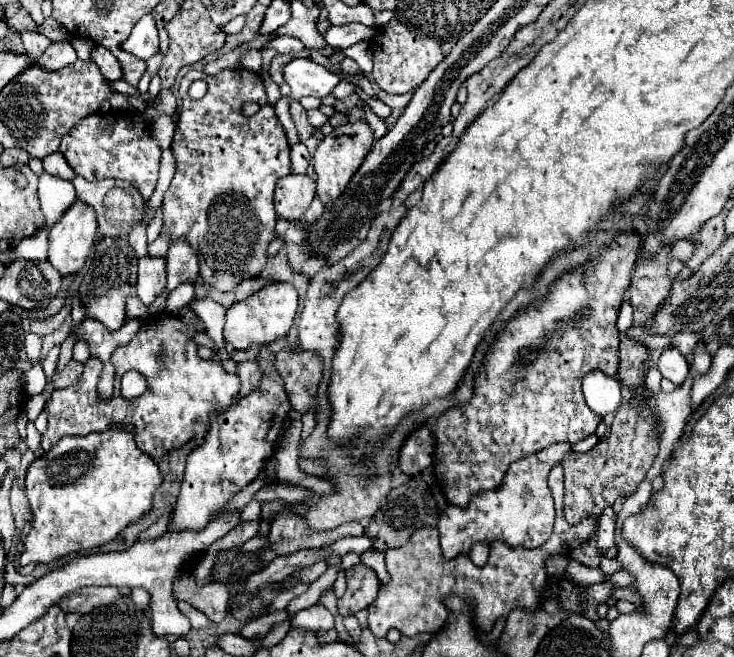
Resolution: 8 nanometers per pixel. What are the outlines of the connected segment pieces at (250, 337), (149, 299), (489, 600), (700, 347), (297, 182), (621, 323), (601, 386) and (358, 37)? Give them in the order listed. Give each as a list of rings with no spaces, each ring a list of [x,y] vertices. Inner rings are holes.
[[[272,282],[262,290],[258,290],[256,294],[248,296],[246,300],[234,302],[226,310],[224,340],[236,350],[246,350],[248,344],[270,344],[276,338],[282,338],[288,334],[290,326],[294,324],[296,308],[298,308],[296,288],[286,282]]]
[[[144,256],[138,262],[138,282],[136,294],[142,304],[150,306],[166,288],[166,264],[160,256]]]
[[[554,466],[548,474],[548,486],[556,502],[556,524],[552,536],[540,548],[506,548],[506,544],[494,544],[490,548],[488,564],[478,568],[466,554],[446,560],[440,552],[438,530],[422,528],[414,532],[410,544],[402,548],[392,548],[386,552],[386,566],[392,576],[388,586],[380,586],[380,594],[368,608],[368,624],[376,636],[386,636],[390,628],[400,630],[404,636],[416,636],[422,632],[438,632],[448,622],[448,608],[444,600],[448,596],[462,596],[472,600],[474,624],[482,632],[490,632],[500,618],[506,618],[508,612],[516,608],[526,608],[526,612],[536,612],[542,606],[540,592],[548,584],[546,562],[554,554],[570,554],[574,548],[588,542],[596,532],[594,516],[582,520],[576,526],[570,526],[562,512],[564,484],[562,484],[562,466]]]
[[[700,342],[697,343],[697,349],[694,352],[693,366],[698,370],[700,374],[706,374],[711,366],[712,357],[704,349],[705,346]]]
[[[288,174],[276,184],[274,206],[280,218],[300,220],[314,196],[316,182],[308,174]]]
[[[622,302],[620,314],[618,314],[618,330],[620,330],[620,334],[624,336],[630,326],[632,326],[632,308],[630,308],[628,302]]]
[[[590,372],[582,380],[582,390],[586,404],[598,416],[616,412],[620,404],[620,382],[616,378],[610,378],[604,372]]]
[[[342,24],[342,26],[330,26],[328,32],[324,34],[324,40],[334,46],[334,48],[350,48],[358,42],[368,42],[376,34],[374,26],[364,26],[364,24]]]

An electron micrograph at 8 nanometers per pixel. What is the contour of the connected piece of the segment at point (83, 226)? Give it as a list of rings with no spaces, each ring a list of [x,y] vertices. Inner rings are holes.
[[[80,200],[52,226],[48,234],[48,260],[62,276],[76,274],[84,266],[96,238],[96,226],[94,210]]]

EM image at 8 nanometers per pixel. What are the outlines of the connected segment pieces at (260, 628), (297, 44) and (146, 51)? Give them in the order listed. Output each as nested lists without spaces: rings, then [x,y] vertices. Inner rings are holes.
[[[288,610],[268,612],[266,616],[260,616],[260,618],[250,620],[250,622],[242,628],[240,634],[242,634],[244,638],[250,638],[250,640],[254,640],[254,638],[264,638],[264,636],[272,630],[274,624],[282,624],[286,618],[288,618]]]
[[[278,36],[270,44],[267,43],[262,50],[267,48],[267,45],[274,48],[276,52],[280,52],[280,54],[298,54],[304,48],[304,44],[298,38],[292,38],[292,36]]]
[[[146,14],[134,28],[130,38],[124,42],[124,48],[138,56],[140,60],[150,60],[158,52],[158,30],[150,14]]]

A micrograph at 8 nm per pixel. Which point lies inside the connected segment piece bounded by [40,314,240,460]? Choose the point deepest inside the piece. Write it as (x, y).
(183, 390)

